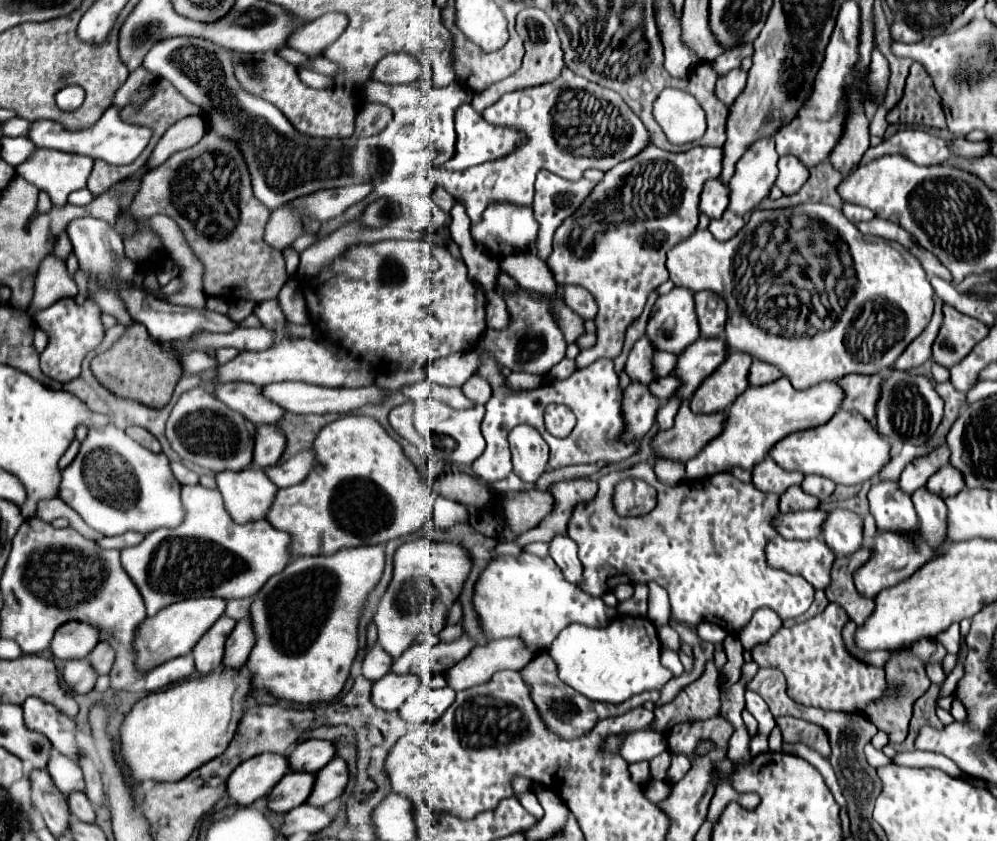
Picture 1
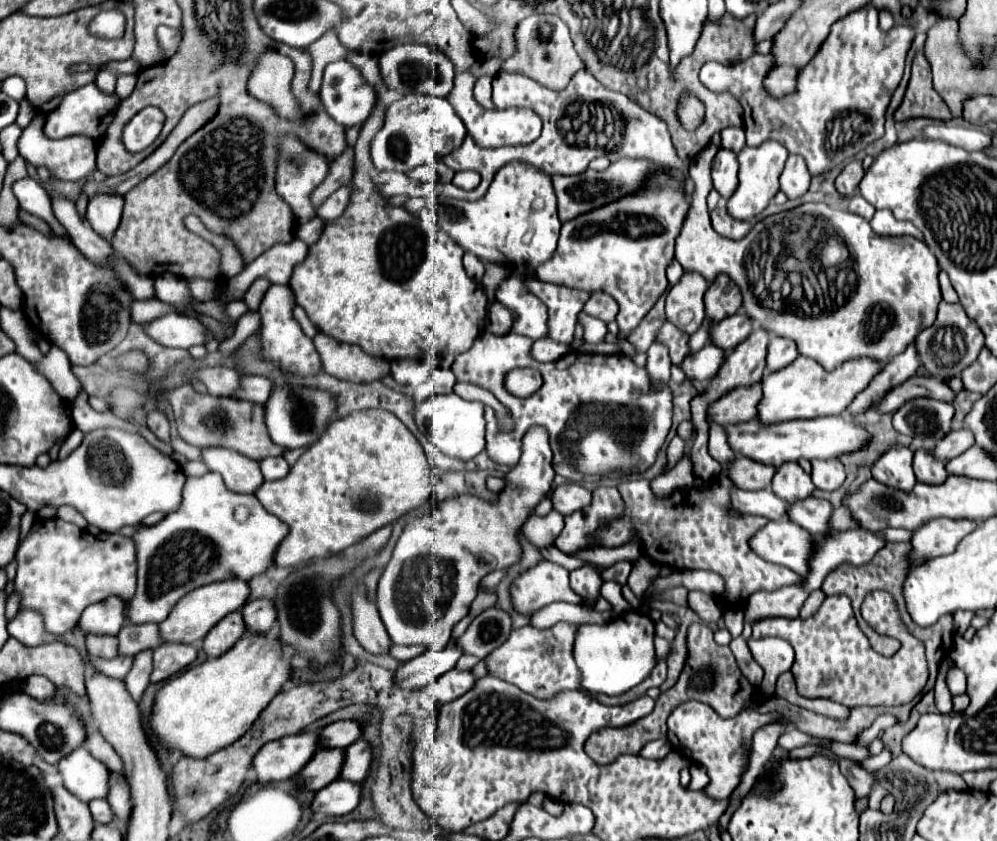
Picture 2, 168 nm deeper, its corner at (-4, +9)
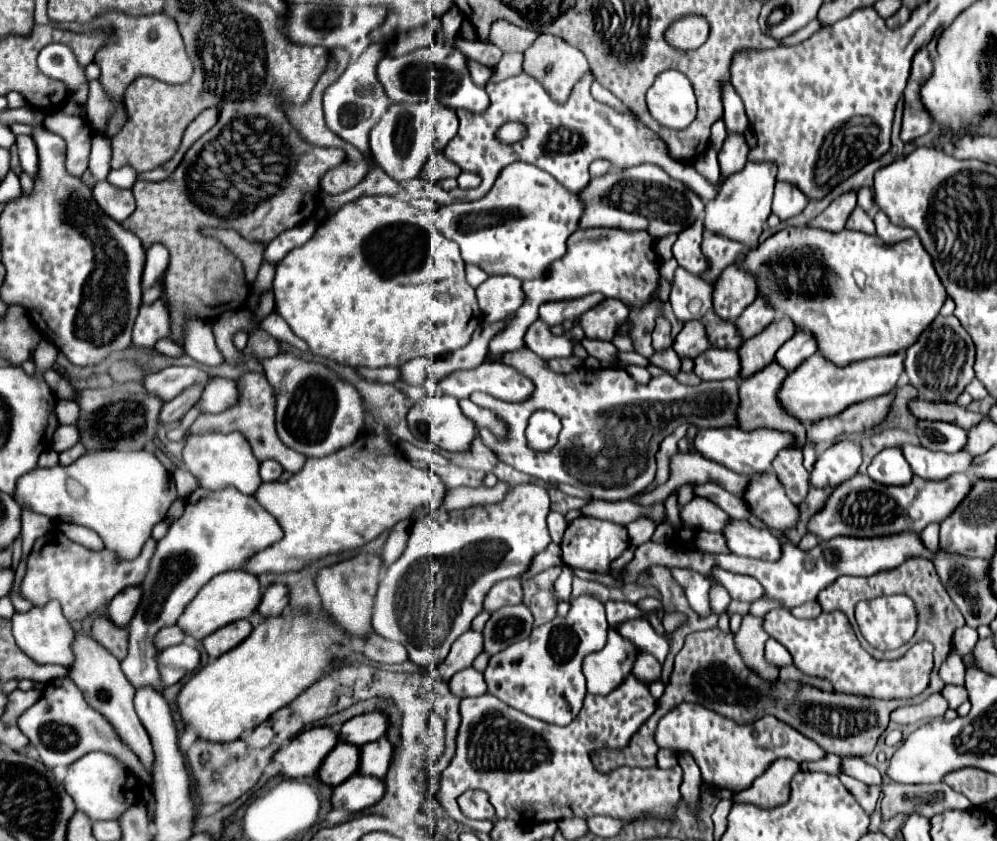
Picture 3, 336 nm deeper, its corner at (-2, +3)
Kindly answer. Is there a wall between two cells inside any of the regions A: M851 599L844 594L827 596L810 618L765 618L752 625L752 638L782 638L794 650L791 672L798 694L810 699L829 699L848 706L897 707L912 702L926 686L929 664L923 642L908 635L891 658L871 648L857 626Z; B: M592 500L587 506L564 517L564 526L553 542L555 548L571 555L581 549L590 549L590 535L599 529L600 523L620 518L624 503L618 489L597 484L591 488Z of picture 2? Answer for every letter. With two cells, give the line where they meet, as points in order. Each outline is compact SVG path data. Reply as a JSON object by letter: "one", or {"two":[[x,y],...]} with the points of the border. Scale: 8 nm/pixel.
{"A":"one","B":"one"}

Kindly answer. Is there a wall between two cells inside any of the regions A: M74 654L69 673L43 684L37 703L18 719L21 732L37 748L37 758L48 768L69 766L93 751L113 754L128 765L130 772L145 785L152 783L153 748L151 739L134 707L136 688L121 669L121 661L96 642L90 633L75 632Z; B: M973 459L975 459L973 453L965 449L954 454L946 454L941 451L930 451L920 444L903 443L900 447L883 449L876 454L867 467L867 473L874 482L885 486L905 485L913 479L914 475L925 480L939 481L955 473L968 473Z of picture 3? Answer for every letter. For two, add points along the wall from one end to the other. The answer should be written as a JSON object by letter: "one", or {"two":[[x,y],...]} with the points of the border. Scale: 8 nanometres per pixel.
{"A":{"two":[[68,674],[84,699],[112,725],[150,774]]},"B":{"two":[[900,447],[902,456],[913,475]]}}

